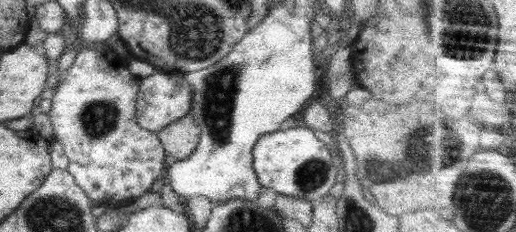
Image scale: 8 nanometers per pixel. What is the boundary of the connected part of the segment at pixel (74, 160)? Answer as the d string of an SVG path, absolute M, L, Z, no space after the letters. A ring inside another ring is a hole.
M82 45L51 99L49 116L54 127L53 140L58 140L64 146L70 160L68 170L76 184L84 190L88 199L103 209L126 206L149 192L159 176L164 174L162 168L168 155L157 132L148 132L137 124L135 115L140 78L128 70L128 65L128 59L117 55L109 46Z

